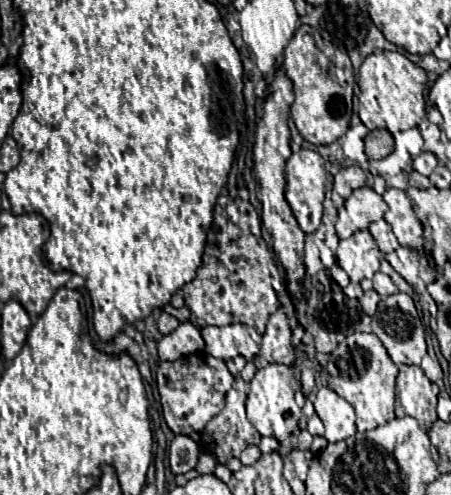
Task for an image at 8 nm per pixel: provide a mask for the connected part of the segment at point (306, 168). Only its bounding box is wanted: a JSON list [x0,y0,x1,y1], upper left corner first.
[286,148,326,232]

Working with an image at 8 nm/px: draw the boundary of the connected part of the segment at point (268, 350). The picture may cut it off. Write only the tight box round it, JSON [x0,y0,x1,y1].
[260,304,296,368]

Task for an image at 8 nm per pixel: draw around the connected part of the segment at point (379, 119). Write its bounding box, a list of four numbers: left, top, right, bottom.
[357,52,426,134]

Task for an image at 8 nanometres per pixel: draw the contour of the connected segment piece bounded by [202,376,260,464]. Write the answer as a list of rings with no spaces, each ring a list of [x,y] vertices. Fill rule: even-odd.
[[[240,376],[235,377],[230,392],[226,394],[226,406],[224,410],[212,418],[212,422],[204,428],[202,434],[202,446],[204,450],[208,450],[220,464],[226,464],[230,458],[238,458],[240,452],[248,446],[248,444],[260,444],[260,434],[258,430],[248,422],[246,418],[245,402],[249,392],[249,383],[244,382]],[[222,436],[222,438],[220,438]]]

